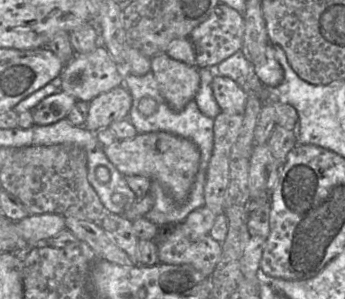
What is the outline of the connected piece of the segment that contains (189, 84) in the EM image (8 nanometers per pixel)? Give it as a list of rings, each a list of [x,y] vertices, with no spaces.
[[[159,53],[150,57],[151,72],[154,74],[160,93],[169,107],[182,111],[194,98],[200,86],[200,69]]]

